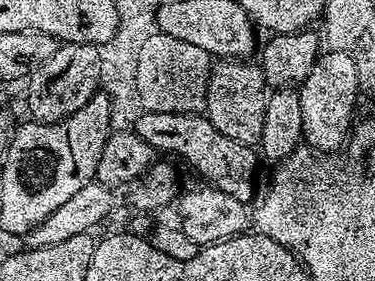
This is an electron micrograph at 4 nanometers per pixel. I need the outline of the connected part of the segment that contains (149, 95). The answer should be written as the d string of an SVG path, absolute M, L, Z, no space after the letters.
M155 32L149 35L141 56L137 58L137 91L148 113L194 113L204 108L207 100L207 80L211 77L213 58L210 53L193 47L173 35Z

